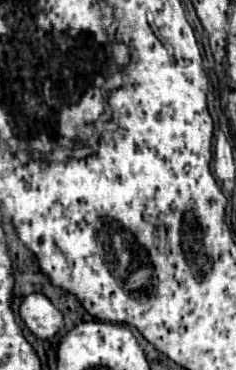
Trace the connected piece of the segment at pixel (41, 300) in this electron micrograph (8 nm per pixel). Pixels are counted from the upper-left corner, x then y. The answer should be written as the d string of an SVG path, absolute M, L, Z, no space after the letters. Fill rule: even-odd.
M39 293L27 295L23 299L19 315L29 331L39 339L51 339L63 327L61 311L45 295Z

